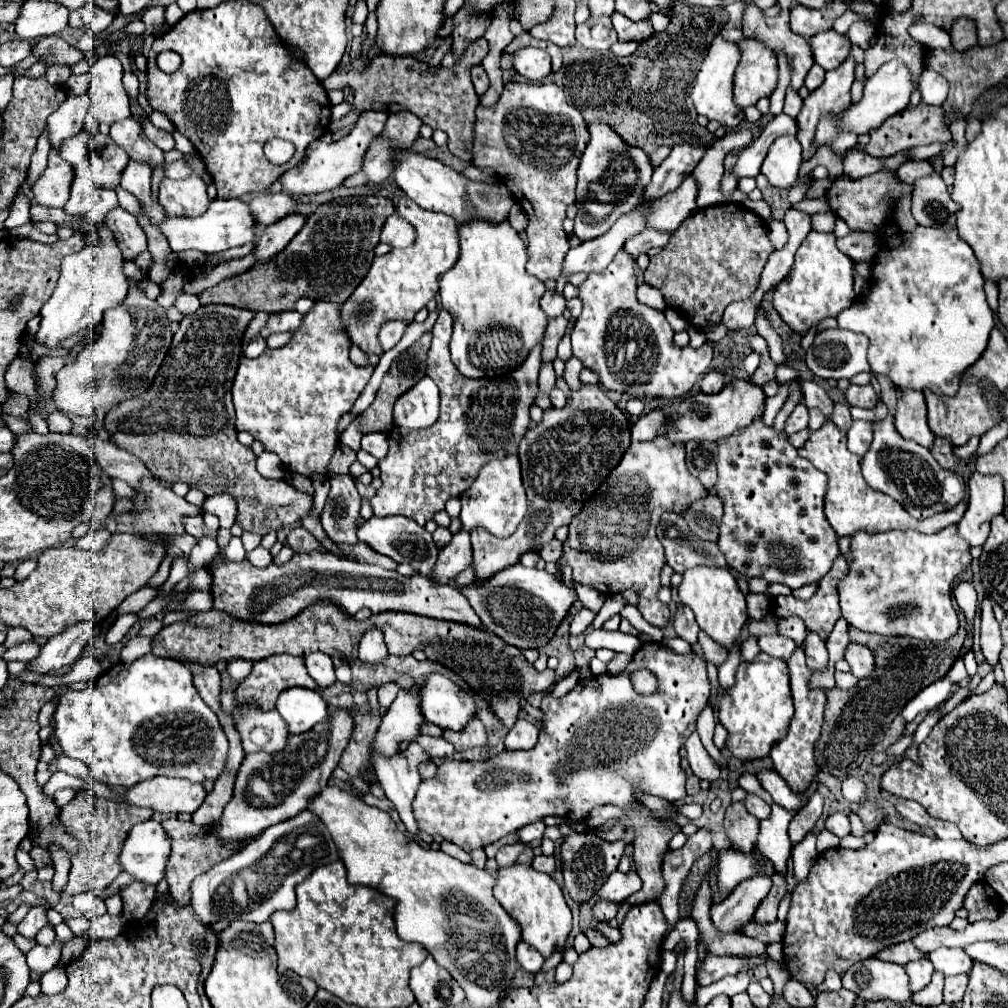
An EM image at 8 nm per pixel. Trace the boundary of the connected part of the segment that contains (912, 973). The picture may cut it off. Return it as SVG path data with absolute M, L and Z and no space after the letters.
M920 958L920 960L908 962L904 968L906 968L908 976L910 976L912 992L918 992L918 990L922 990L924 986L930 984L930 976L932 976L934 968L932 968L932 962L928 958Z

